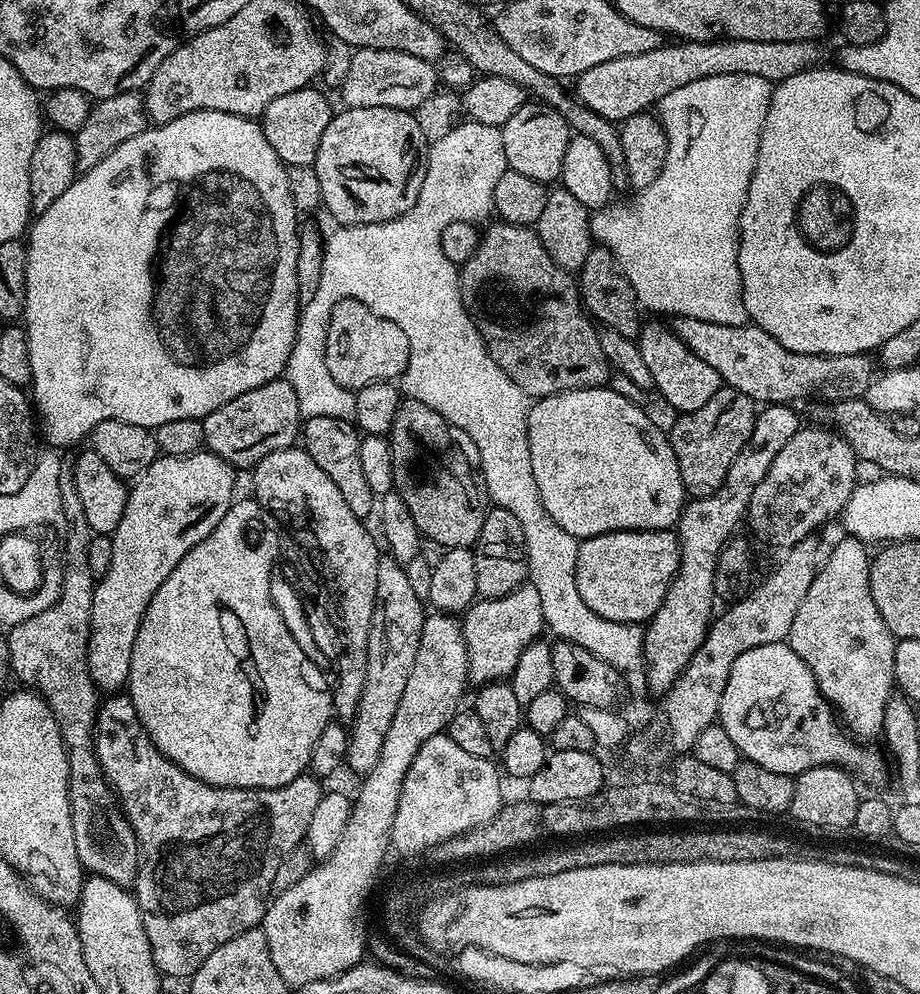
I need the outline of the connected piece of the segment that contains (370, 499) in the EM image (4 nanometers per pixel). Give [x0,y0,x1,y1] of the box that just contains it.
[302,416,374,518]

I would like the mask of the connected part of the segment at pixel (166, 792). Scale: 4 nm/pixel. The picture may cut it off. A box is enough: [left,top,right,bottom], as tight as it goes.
[92,694,322,978]

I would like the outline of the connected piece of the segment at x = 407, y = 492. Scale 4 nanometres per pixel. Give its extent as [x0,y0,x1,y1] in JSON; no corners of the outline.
[390,398,490,549]

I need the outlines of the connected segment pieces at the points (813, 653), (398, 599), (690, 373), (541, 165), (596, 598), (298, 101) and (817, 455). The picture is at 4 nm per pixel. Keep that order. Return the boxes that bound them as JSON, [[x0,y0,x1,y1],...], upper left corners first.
[[786,535,897,738],[346,558,426,774],[638,323,722,413],[500,102,570,186],[576,531,680,625],[262,86,334,166],[746,426,858,550]]

